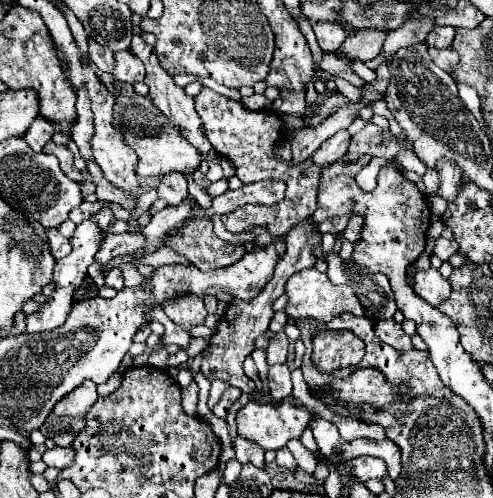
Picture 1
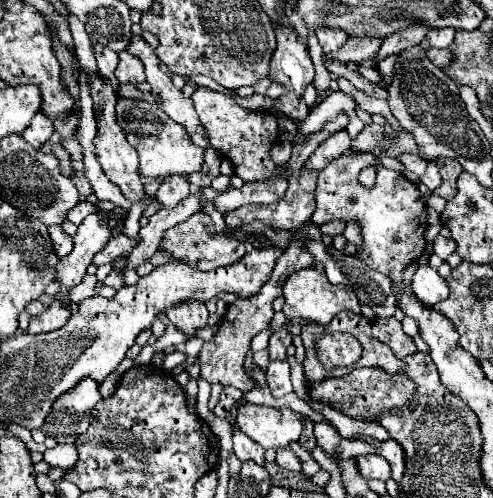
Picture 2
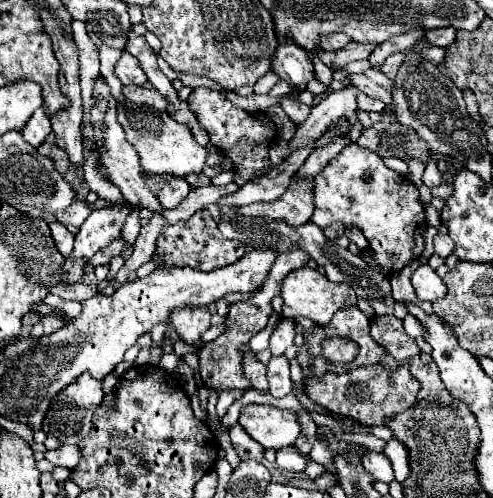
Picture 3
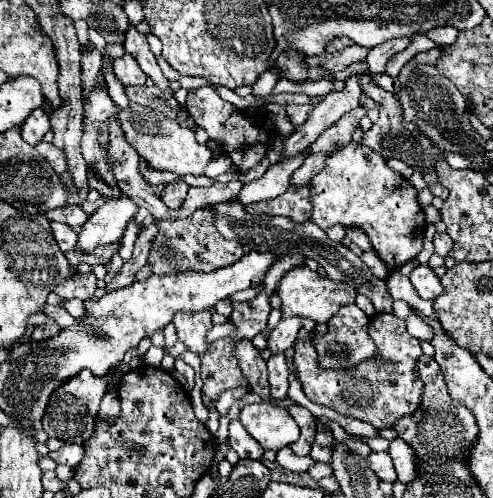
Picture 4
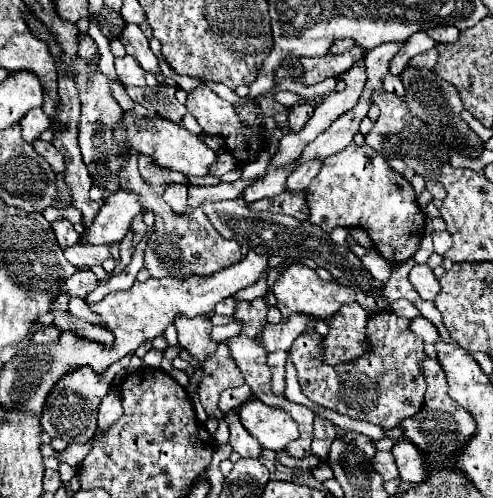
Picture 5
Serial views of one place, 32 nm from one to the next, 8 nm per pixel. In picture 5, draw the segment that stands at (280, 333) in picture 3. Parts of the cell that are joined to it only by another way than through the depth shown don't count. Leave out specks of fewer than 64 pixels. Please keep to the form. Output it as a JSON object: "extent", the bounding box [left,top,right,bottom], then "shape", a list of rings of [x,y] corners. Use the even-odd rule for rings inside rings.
{"extent":[256,314,316,352],"shape":[[[292,314],[288,318],[282,318],[278,324],[264,324],[262,332],[256,336],[266,352],[276,352],[276,350],[290,350],[294,338],[308,330],[310,326],[314,328],[316,324],[316,318],[314,316],[308,316],[308,314]]]}

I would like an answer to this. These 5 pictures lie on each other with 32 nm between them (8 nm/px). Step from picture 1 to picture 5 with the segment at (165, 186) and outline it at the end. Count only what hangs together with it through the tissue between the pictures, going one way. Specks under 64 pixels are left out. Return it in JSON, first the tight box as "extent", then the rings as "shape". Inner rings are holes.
{"extent":[162,184,188,212],"shape":[[[170,184],[170,186],[166,186],[166,192],[164,192],[164,196],[162,196],[170,206],[172,206],[172,210],[174,212],[188,212],[188,188],[184,186],[184,184]]]}

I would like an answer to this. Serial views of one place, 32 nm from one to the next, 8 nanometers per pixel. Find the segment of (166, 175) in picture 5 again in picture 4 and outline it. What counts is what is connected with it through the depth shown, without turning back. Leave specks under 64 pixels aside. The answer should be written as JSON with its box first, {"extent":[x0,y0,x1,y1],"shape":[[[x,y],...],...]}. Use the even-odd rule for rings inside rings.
{"extent":[140,160,182,186],"shape":[[[140,160],[140,172],[142,172],[142,178],[152,184],[152,186],[160,186],[160,184],[170,184],[170,182],[176,182],[176,180],[182,180],[178,174],[174,172],[160,172],[160,170],[154,170],[154,168],[148,168],[148,164],[144,160]]]}

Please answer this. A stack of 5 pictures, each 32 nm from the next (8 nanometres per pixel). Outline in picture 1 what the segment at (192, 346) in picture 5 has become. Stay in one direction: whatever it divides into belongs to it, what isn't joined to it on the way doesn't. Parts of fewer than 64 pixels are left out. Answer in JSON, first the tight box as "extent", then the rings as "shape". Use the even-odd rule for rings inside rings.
{"extent":[164,296,208,332],"shape":[[[184,296],[184,300],[176,300],[176,304],[168,304],[168,308],[164,308],[166,316],[178,324],[180,328],[184,328],[186,332],[190,332],[190,328],[204,324],[208,312],[204,308],[202,300],[196,300],[196,296]]]}

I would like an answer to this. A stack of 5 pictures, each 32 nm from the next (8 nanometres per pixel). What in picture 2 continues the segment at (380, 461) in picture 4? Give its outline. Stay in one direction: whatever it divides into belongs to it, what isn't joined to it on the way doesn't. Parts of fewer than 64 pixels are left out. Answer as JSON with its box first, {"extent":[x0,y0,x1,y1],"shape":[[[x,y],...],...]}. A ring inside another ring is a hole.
{"extent":[358,454,392,482],"shape":[[[378,454],[360,456],[358,458],[358,466],[360,466],[362,474],[368,476],[368,478],[376,478],[376,480],[382,480],[382,482],[388,482],[392,478],[392,470],[390,470],[388,460],[384,460]]]}

